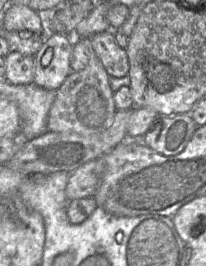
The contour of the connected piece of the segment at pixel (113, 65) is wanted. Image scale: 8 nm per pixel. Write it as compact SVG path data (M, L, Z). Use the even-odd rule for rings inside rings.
M112 27L111 31L95 34L89 41L109 76L122 78L129 74L129 59L126 50L116 41L116 29Z

